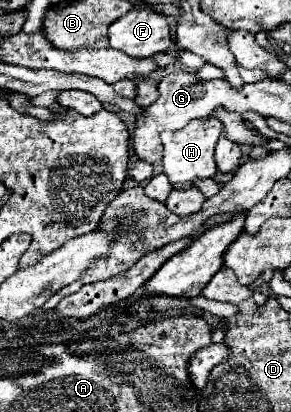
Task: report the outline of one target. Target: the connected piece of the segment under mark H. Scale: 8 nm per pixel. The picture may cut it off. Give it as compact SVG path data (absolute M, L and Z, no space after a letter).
M193 119L179 131L161 133L161 141L165 145L163 153L163 173L171 183L191 183L195 177L213 177L217 173L217 165L213 159L215 145L223 133L223 125L217 119Z

